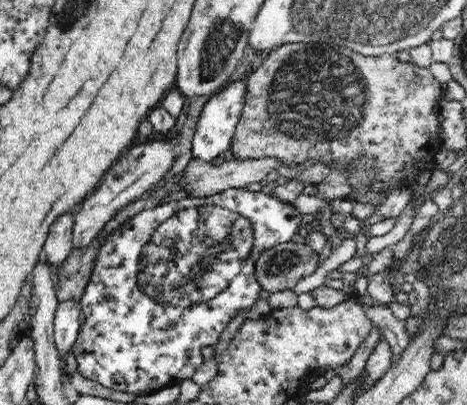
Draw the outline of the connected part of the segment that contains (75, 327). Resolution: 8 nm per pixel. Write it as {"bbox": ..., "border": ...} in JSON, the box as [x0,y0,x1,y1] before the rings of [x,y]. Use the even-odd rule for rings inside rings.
{"bbox":[54,299,83,362],"border":[[[80,299],[59,301],[54,319],[54,340],[64,362],[65,355],[72,349],[79,333],[81,323],[79,315],[83,313]]]}

